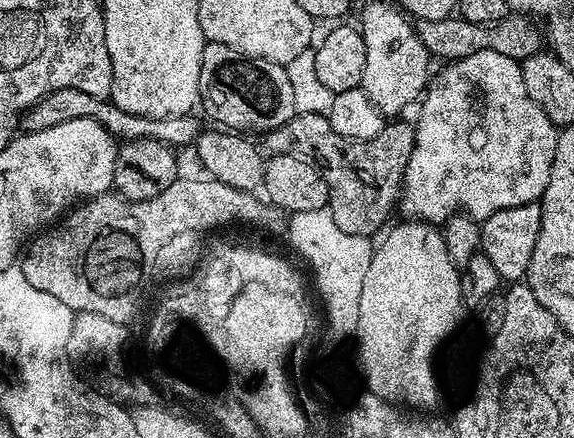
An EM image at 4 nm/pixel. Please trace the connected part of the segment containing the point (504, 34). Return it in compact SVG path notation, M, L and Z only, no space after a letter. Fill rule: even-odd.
M453 16L442 20L419 20L415 23L415 28L422 44L426 44L429 55L433 59L444 58L445 63L456 62L459 58L483 50L502 52L502 56L510 56L517 60L534 56L542 50L541 31L537 23L527 16L509 16L494 24L470 24L470 20Z

